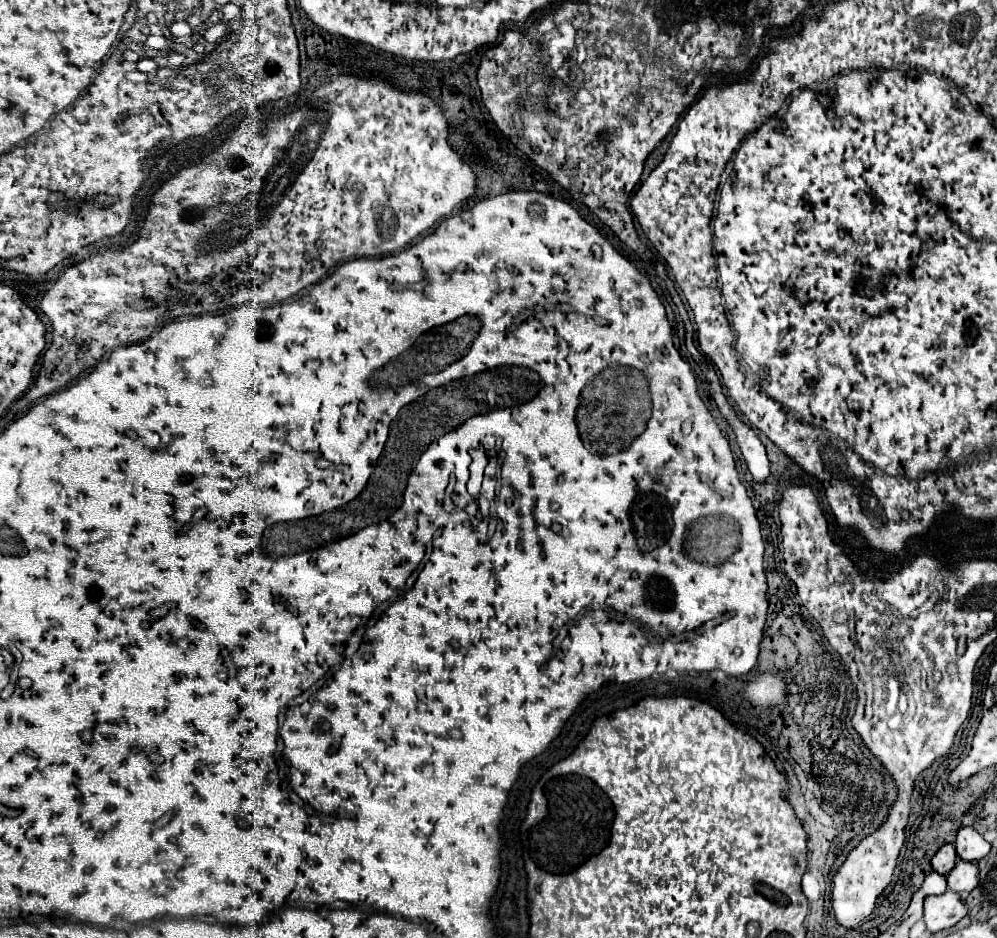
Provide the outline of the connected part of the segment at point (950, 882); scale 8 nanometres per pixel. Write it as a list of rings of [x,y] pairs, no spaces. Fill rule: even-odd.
[[[957,860],[955,868],[947,874],[947,888],[955,892],[971,892],[979,884],[979,868],[975,862]]]

